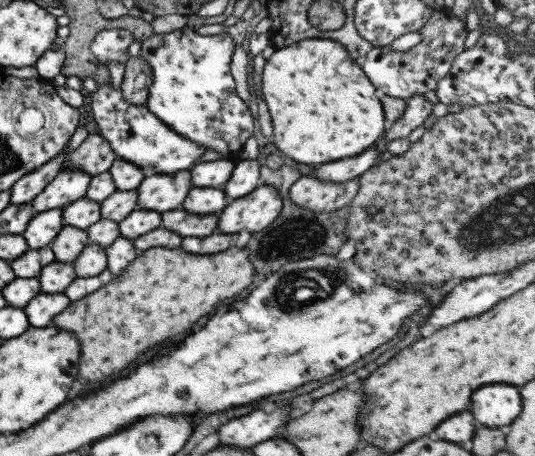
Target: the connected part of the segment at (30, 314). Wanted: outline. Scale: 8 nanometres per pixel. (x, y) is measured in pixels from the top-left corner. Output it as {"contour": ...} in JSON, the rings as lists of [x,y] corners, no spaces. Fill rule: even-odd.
{"contour":[[[38,293],[37,296],[34,296],[34,298],[31,298],[26,303],[23,310],[24,314],[26,314],[29,326],[44,328],[50,326],[52,317],[62,312],[68,304],[70,304],[70,300],[68,300],[63,293]]]}

